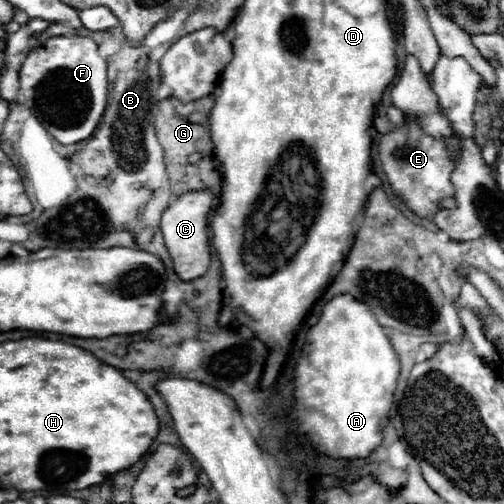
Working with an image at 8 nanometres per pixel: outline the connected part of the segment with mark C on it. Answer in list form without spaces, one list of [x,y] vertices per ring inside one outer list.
[[[195,190],[181,194],[161,216],[161,232],[165,238],[165,246],[173,258],[173,268],[181,280],[195,280],[203,276],[211,264],[211,248],[207,234],[207,214],[213,202],[211,190]]]

